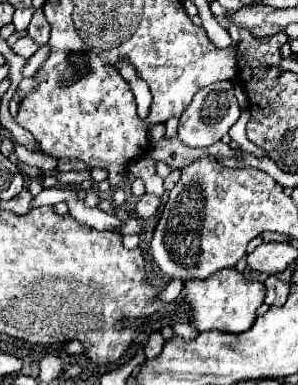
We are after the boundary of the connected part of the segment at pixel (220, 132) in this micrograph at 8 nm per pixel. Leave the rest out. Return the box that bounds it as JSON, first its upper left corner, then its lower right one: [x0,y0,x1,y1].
[178,82,240,148]

